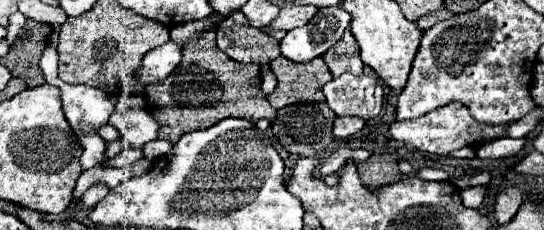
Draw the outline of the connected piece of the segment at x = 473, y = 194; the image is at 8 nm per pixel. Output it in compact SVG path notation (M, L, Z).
M488 186L468 187L462 191L462 201L466 207L474 207L478 209L478 203L482 203L484 193L486 193Z

